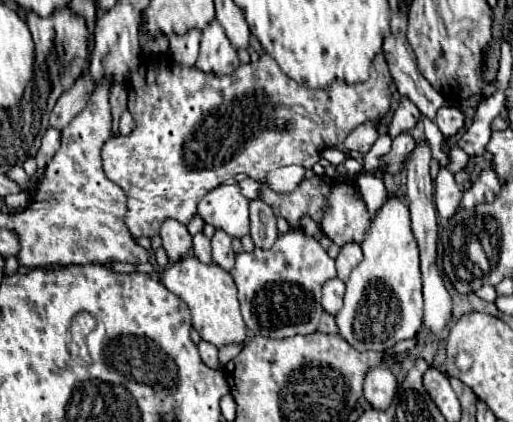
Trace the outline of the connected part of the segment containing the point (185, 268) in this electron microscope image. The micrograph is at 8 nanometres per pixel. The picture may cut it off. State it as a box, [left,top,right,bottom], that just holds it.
[159,256,247,348]

